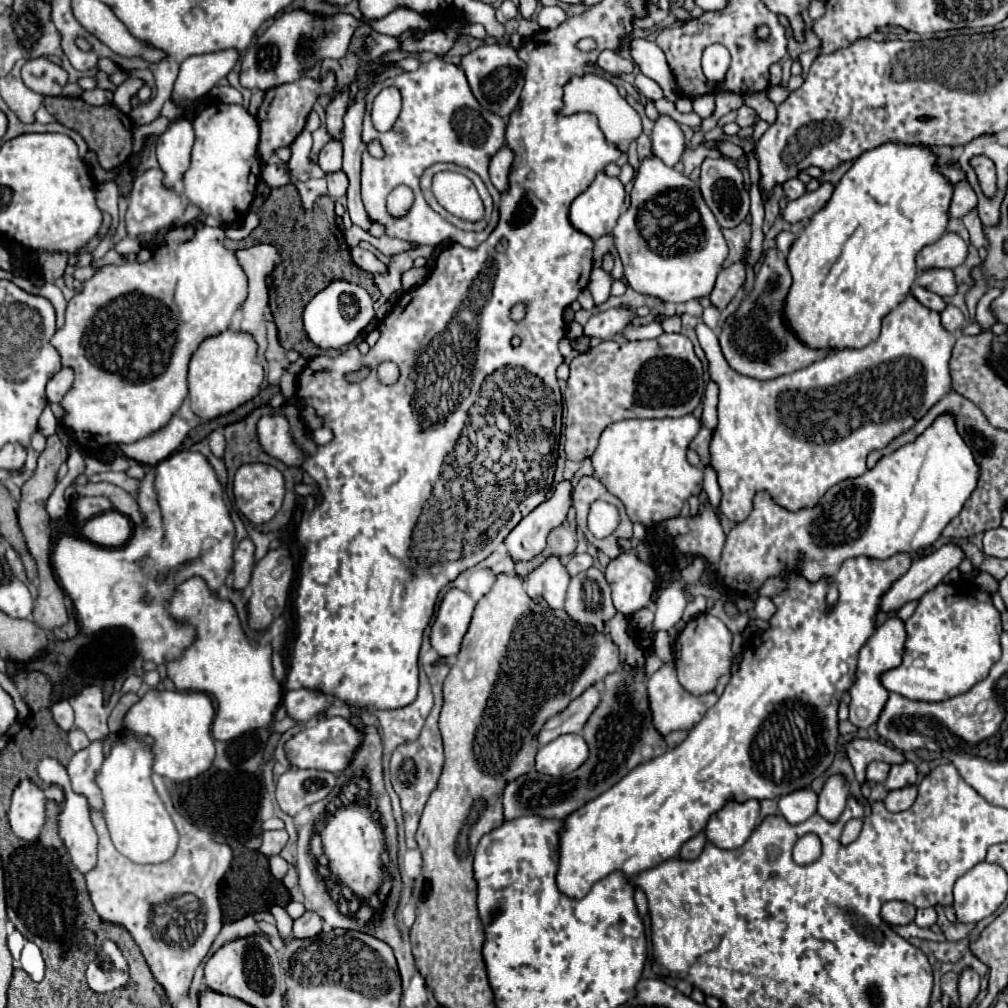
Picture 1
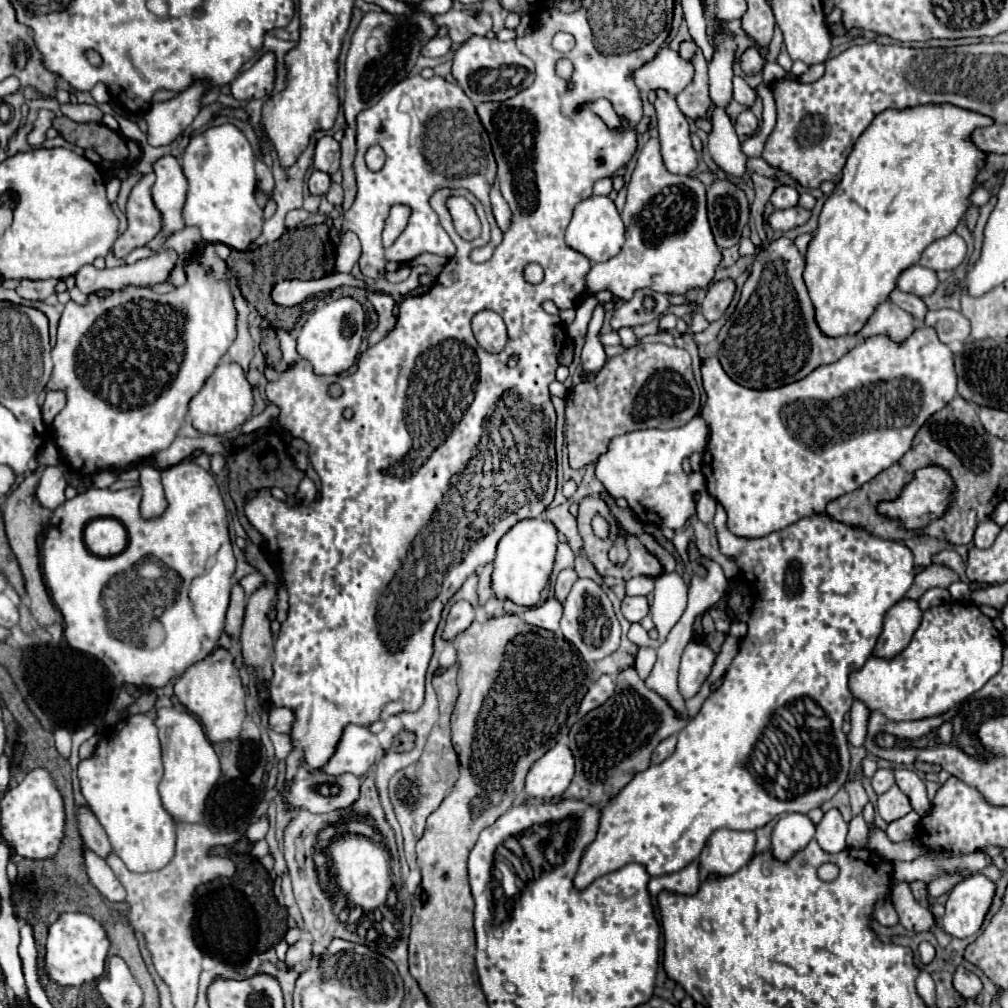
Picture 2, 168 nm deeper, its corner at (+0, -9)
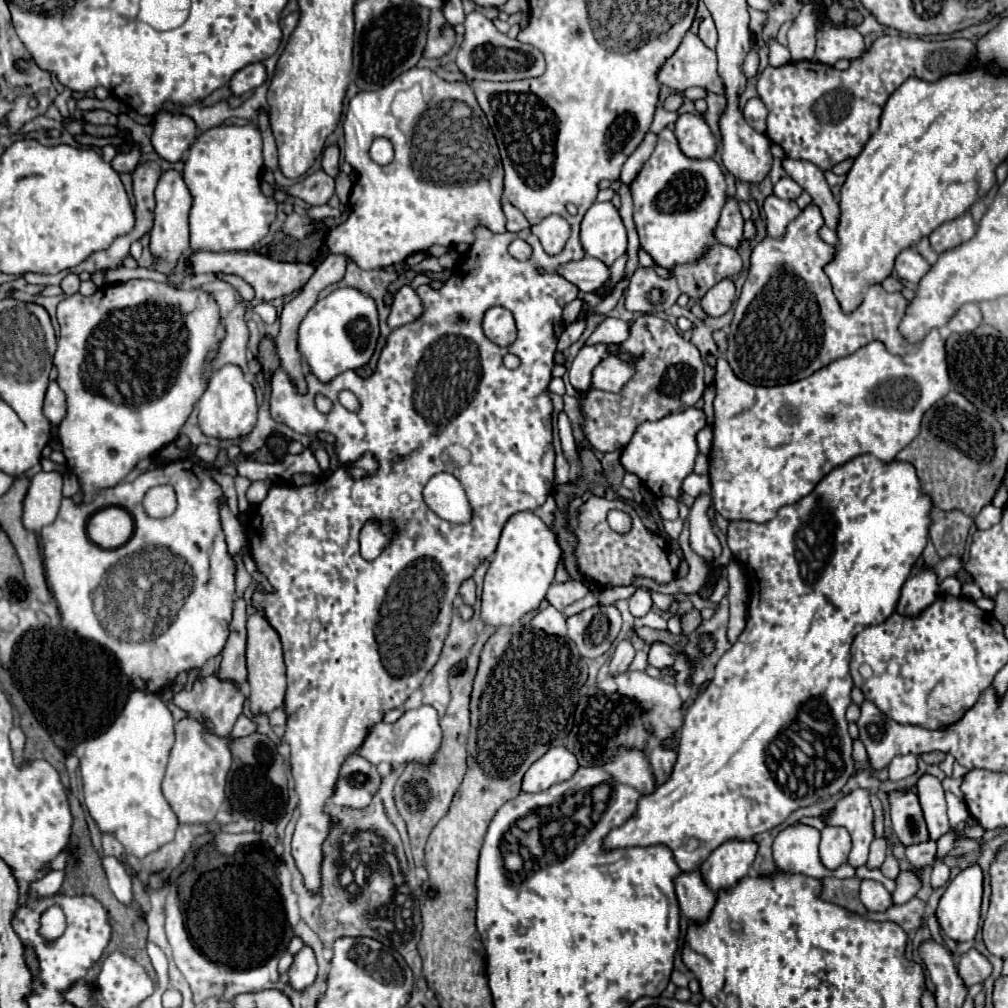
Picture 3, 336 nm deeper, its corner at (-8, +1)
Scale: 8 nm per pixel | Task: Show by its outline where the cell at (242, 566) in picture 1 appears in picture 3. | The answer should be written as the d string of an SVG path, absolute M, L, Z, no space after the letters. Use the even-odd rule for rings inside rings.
M242 597L234 601L234 619L228 643L222 651L218 675L220 679L232 679L238 685L246 679L246 603Z

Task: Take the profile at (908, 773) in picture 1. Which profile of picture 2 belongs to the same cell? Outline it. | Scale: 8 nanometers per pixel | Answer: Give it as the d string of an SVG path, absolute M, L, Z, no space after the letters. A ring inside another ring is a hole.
M894 785L890 787L886 793L882 793L878 797L878 805L876 805L880 817L886 821L886 823L892 823L904 815L908 815L912 811L910 807L910 801L908 797Z

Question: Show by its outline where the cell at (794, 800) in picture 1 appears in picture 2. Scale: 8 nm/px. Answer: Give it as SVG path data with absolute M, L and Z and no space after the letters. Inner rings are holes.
M782 815L772 831L772 857L788 863L814 839L814 823L806 815Z

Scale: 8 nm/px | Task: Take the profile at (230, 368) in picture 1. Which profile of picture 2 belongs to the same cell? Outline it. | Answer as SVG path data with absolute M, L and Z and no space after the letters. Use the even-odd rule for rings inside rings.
M220 363L208 377L208 383L202 387L202 391L190 401L188 419L194 425L194 429L202 435L226 435L238 429L246 419L250 419L252 405L252 387L242 367L236 367L236 363Z

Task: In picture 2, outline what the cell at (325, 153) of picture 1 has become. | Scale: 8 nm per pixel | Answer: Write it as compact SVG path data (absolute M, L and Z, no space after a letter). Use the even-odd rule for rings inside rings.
M312 171L310 179L308 179L308 189L312 195L326 195L328 193L328 187L330 187L330 175L328 173L322 173L322 171Z

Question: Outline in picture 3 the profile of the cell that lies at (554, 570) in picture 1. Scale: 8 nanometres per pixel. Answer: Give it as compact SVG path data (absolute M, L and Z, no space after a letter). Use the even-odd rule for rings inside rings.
M548 605L534 615L532 627L542 629L552 635L564 635L566 633L566 617L562 615L562 611L552 609L552 605Z

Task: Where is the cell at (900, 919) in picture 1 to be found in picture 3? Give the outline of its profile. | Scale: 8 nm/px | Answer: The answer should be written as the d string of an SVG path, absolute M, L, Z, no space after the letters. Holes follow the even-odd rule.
M862 879L860 899L868 911L886 911L888 907L894 905L892 895L884 889L884 885L878 881L870 881L870 879Z

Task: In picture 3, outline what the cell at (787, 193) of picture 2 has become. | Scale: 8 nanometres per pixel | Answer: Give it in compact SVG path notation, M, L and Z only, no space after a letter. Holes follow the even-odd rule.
M782 177L776 185L774 185L774 195L780 199L798 199L802 193L802 187L790 179L790 177Z

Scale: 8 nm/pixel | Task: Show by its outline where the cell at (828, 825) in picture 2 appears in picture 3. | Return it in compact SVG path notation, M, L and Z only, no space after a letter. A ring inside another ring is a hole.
M826 825L822 829L822 841L820 841L820 859L822 865L828 869L836 869L842 863L846 863L850 853L850 837L846 829Z

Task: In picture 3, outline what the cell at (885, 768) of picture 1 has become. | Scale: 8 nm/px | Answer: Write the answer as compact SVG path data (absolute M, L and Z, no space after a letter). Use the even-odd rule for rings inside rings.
M898 755L892 759L890 767L888 767L888 775L890 775L890 781L900 781L912 773L918 771L916 767L916 755Z

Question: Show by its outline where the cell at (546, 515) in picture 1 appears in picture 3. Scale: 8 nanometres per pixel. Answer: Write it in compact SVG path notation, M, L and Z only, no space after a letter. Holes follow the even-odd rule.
M520 511L512 515L502 529L496 557L492 559L484 577L480 619L494 627L514 625L524 613L538 609L538 605L546 597L548 587L554 581L560 559L562 549L556 533L536 513Z

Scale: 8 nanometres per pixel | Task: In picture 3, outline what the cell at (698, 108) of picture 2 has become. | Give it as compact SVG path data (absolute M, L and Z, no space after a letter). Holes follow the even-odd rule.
M712 17L704 19L700 23L700 33L698 37L704 41L704 45L708 45L708 49L714 49L716 47L716 41L718 41L718 33L716 33L716 27L714 27L714 21Z

